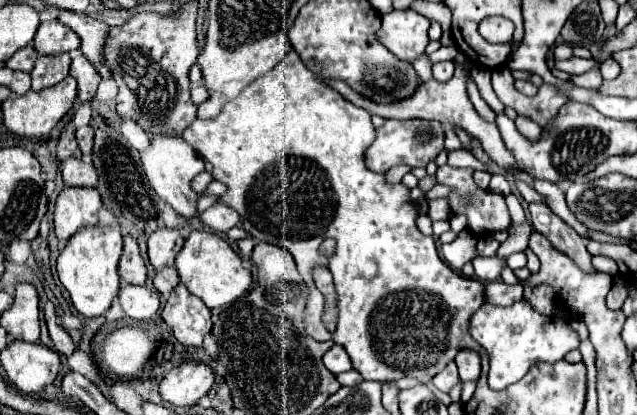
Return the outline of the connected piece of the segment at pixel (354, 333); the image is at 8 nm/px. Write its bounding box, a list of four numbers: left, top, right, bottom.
[182,52,484,384]

